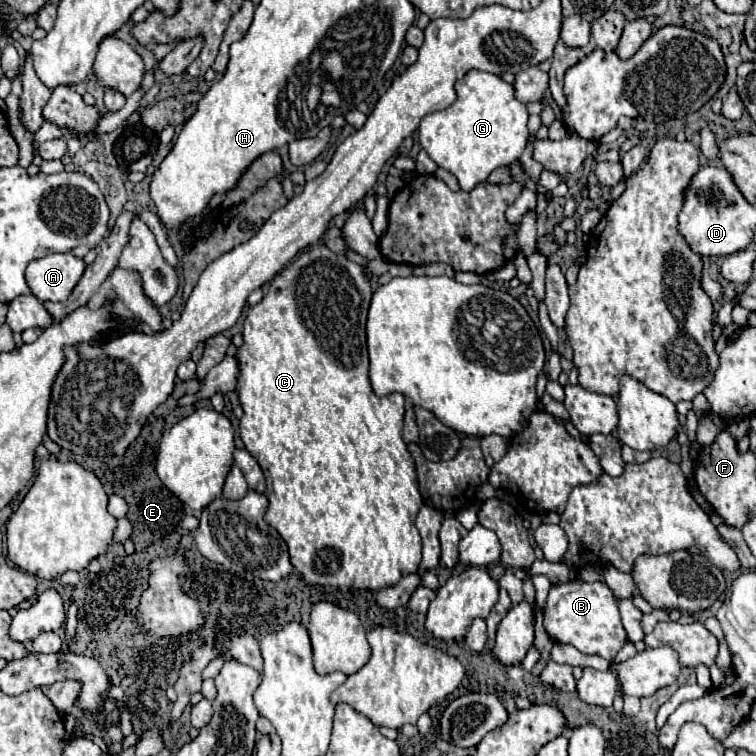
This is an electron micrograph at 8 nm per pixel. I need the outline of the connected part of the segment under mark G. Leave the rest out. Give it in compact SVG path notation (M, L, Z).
M468 71L456 81L456 101L444 111L426 115L418 129L422 149L438 167L450 171L462 191L472 191L500 165L512 165L524 151L528 139L526 105L514 97L514 87L498 75L486 71Z

